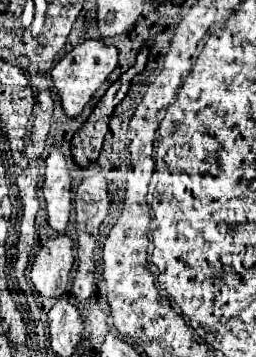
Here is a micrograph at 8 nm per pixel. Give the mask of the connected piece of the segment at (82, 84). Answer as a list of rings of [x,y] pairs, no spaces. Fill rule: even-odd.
[[[84,41],[72,51],[66,53],[66,57],[52,69],[52,81],[60,95],[60,103],[64,113],[74,119],[82,113],[84,105],[94,97],[98,87],[108,79],[108,75],[114,71],[118,63],[118,49],[112,45],[106,45],[104,41]]]

